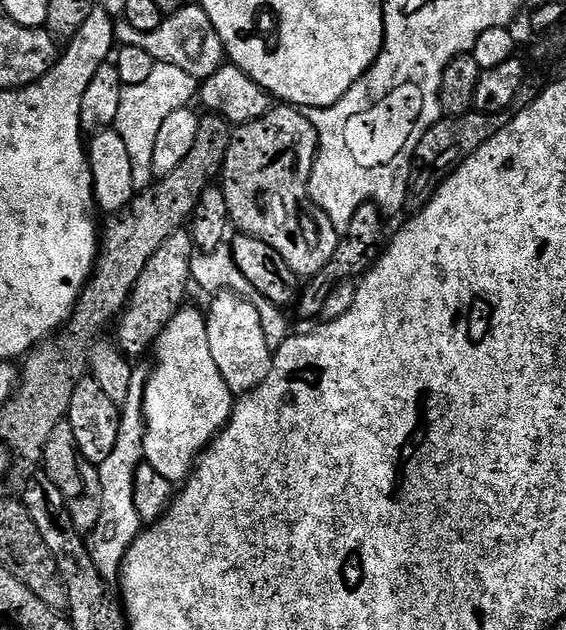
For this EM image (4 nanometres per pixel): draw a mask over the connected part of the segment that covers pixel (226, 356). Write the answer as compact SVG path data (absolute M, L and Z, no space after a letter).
M219 292L211 301L212 306L206 309L210 355L214 355L214 363L218 363L218 371L222 371L222 379L226 379L232 394L252 393L266 379L274 352L266 345L258 311L246 299L230 292Z

